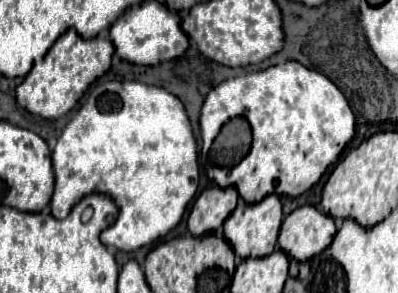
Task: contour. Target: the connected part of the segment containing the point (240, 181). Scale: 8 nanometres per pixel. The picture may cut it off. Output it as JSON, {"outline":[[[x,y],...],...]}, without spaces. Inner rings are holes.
{"outline":[[[287,61],[283,65],[273,65],[263,71],[239,75],[233,79],[227,79],[225,83],[219,83],[209,91],[205,97],[205,103],[201,107],[201,117],[199,117],[199,127],[201,127],[202,148],[200,150],[199,161],[202,156],[206,156],[210,151],[213,139],[217,137],[219,129],[234,117],[245,117],[251,125],[253,131],[253,141],[249,147],[249,155],[235,167],[206,167],[209,180],[215,182],[219,187],[237,187],[239,195],[247,203],[259,203],[265,195],[289,195],[289,197],[299,197],[307,189],[311,189],[321,175],[339,160],[339,156],[344,152],[345,147],[351,137],[355,135],[355,115],[339,91],[337,85],[333,85],[325,75],[311,71],[303,67],[297,61]]]}

